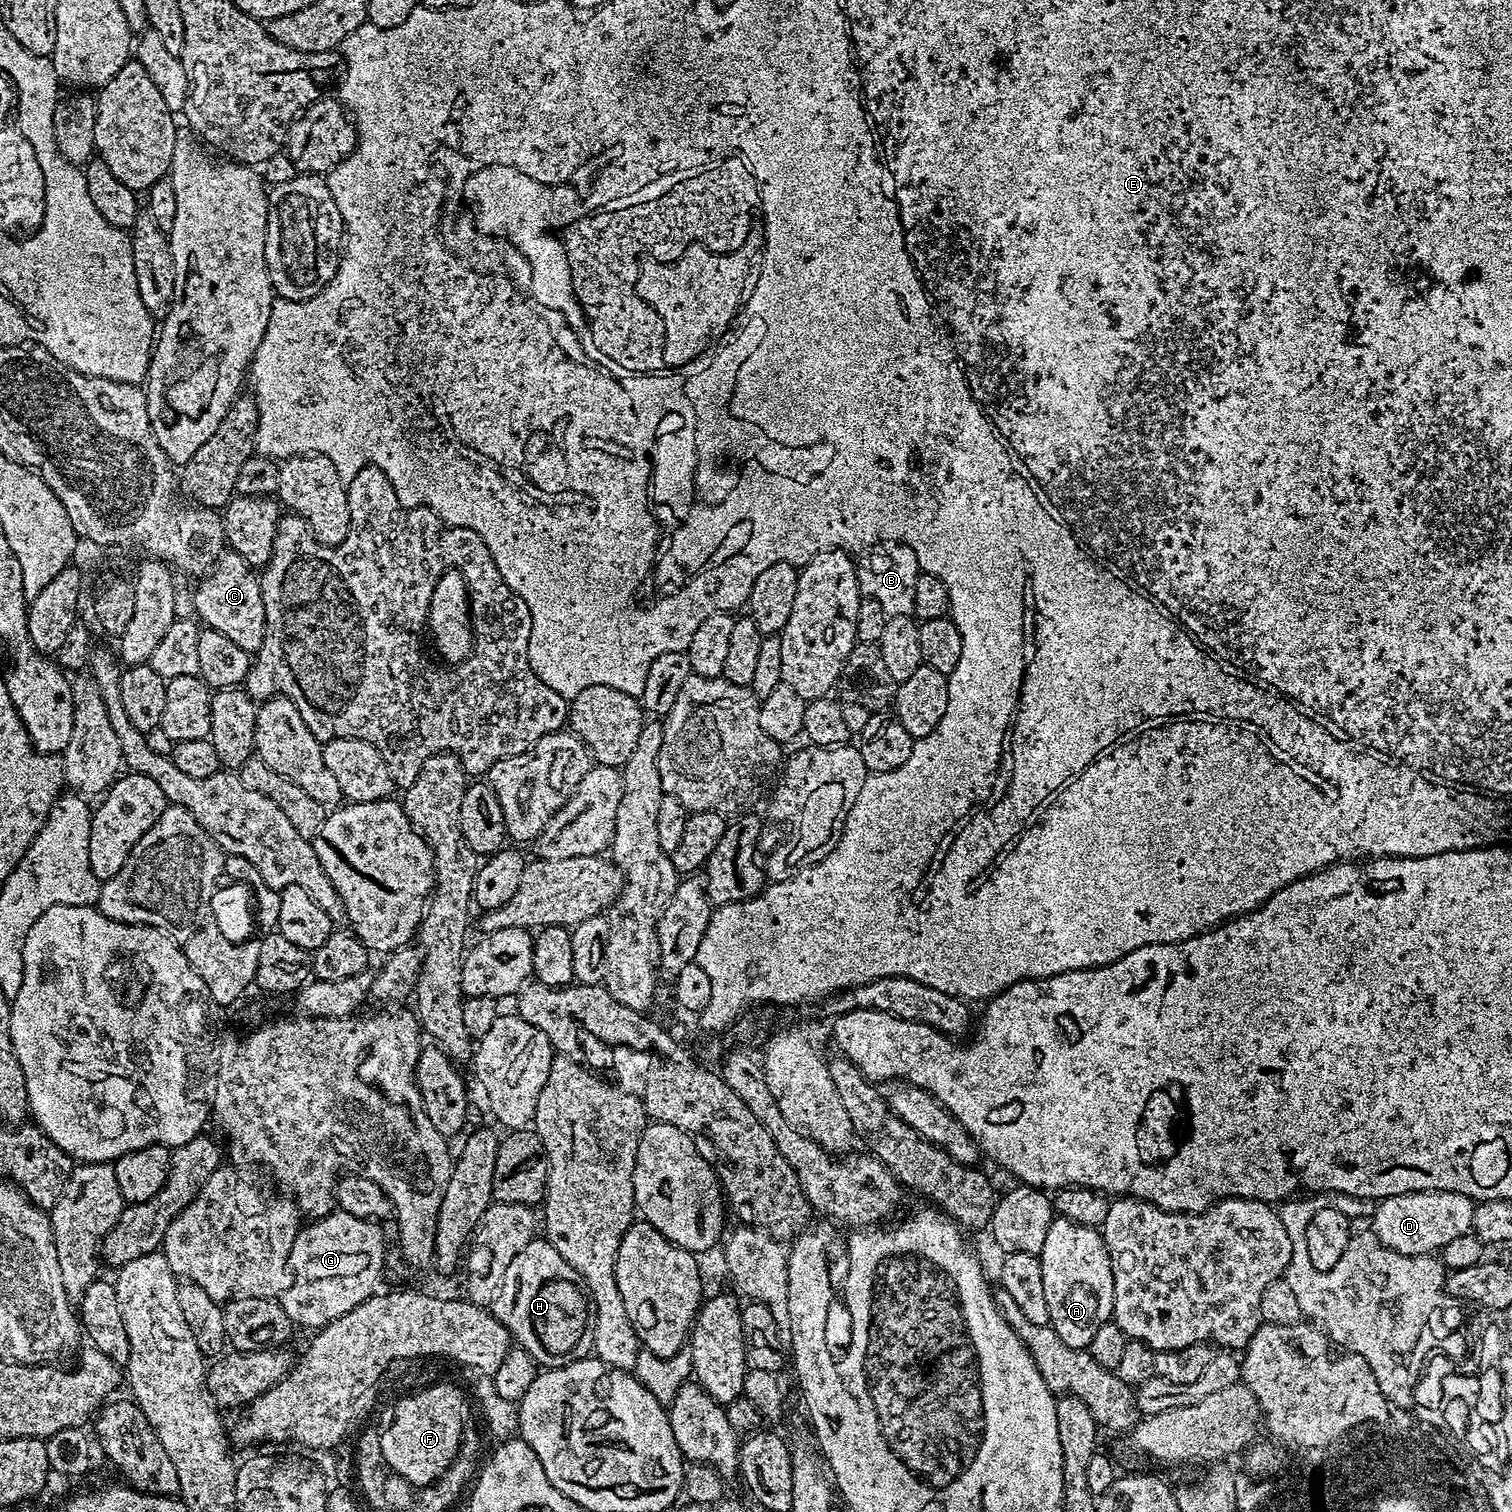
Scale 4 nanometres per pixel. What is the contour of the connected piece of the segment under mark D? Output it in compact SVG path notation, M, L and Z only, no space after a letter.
M1411 1192L1410 1194L1398 1194L1387 1196L1375 1205L1375 1212L1370 1216L1370 1228L1375 1232L1381 1243L1398 1254L1408 1256L1426 1256L1439 1253L1446 1242L1454 1238L1462 1238L1462 1234L1472 1232L1472 1219L1476 1204L1469 1196L1463 1196L1457 1192Z

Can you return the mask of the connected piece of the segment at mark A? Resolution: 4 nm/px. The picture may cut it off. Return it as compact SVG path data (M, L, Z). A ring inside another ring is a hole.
M1056 1218L1046 1230L1040 1254L1050 1325L1066 1346L1087 1349L1094 1330L1112 1320L1112 1263L1103 1235L1095 1228Z

